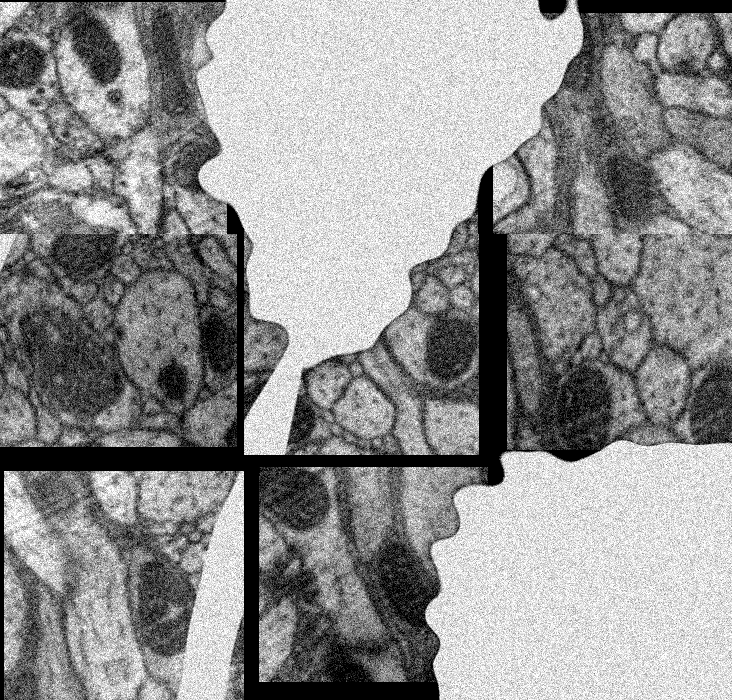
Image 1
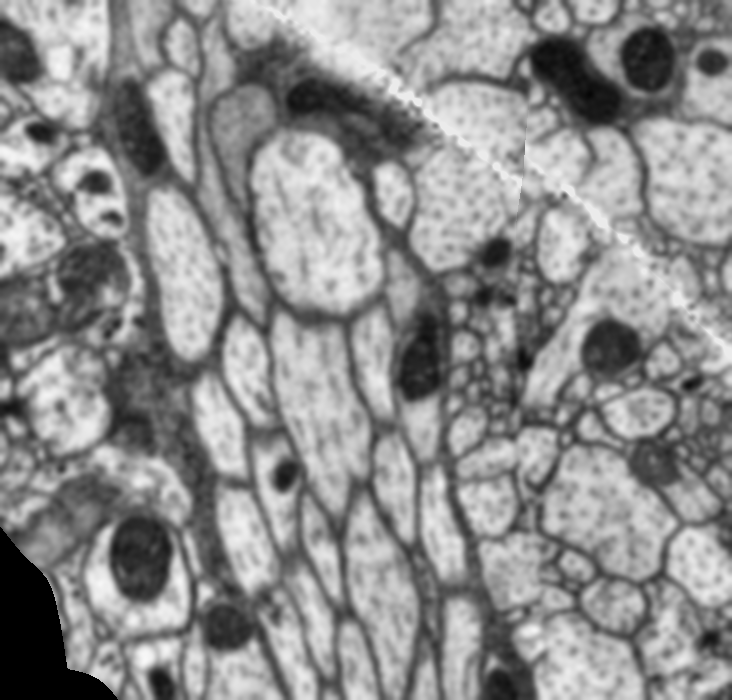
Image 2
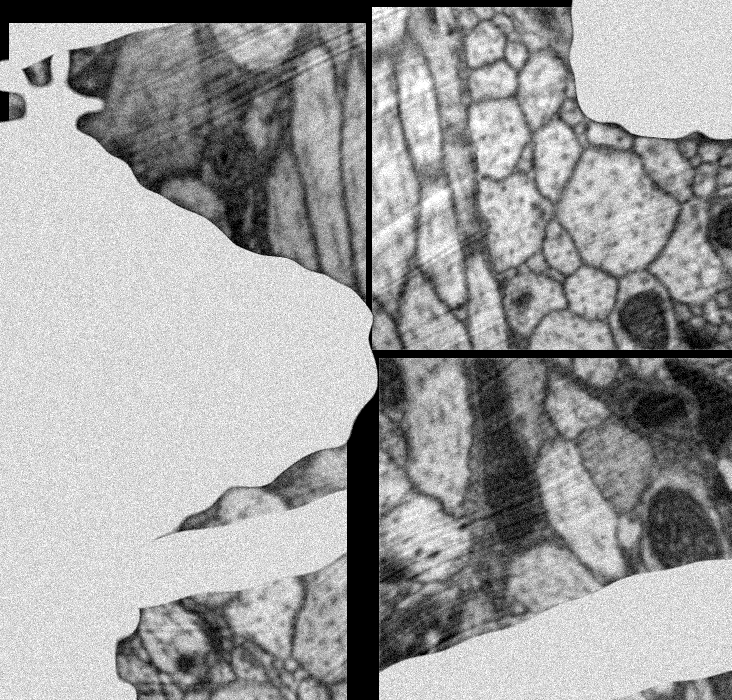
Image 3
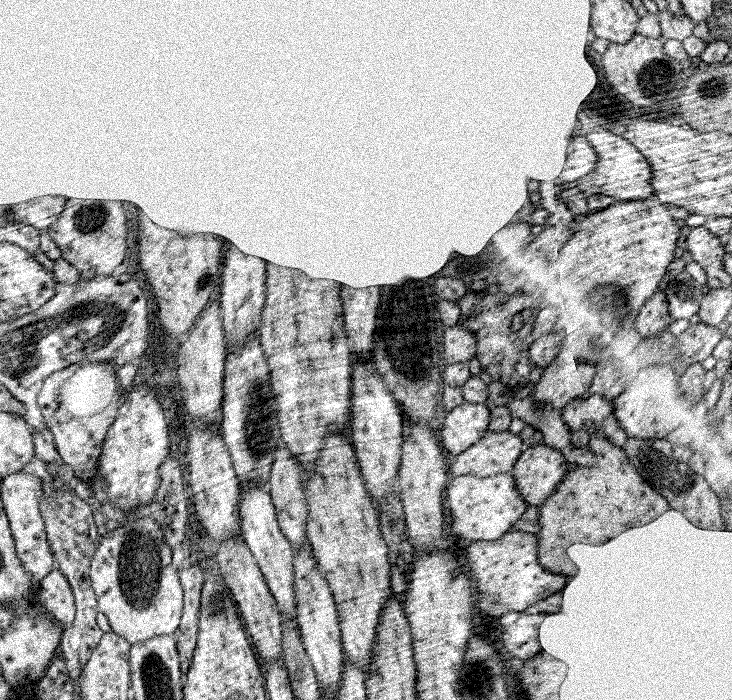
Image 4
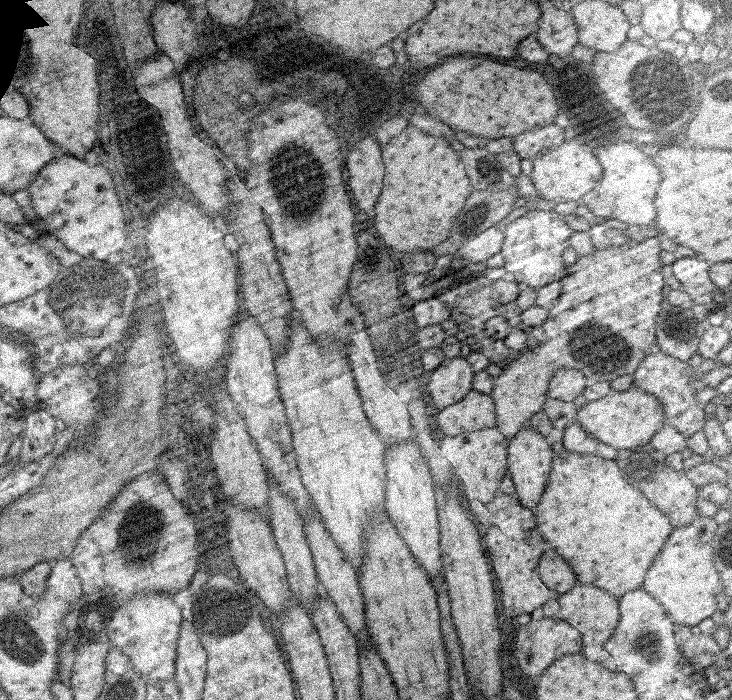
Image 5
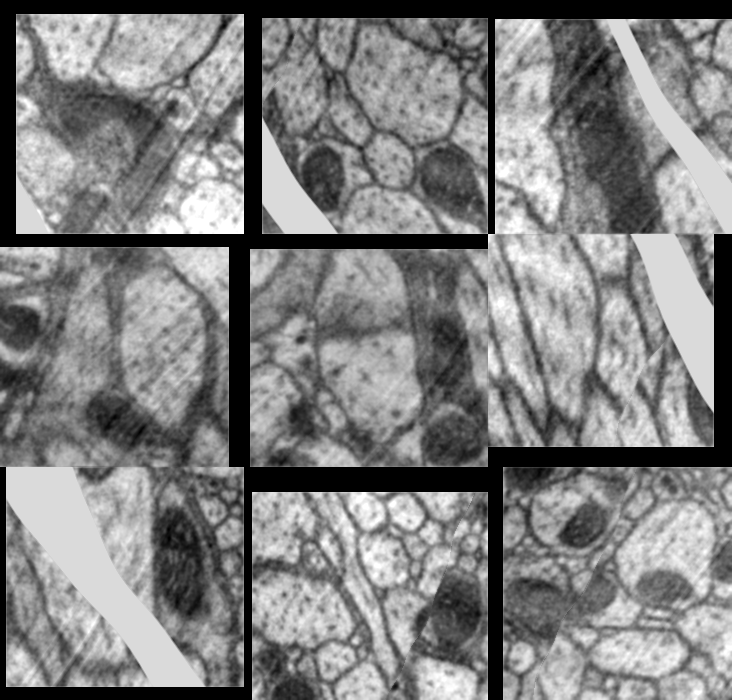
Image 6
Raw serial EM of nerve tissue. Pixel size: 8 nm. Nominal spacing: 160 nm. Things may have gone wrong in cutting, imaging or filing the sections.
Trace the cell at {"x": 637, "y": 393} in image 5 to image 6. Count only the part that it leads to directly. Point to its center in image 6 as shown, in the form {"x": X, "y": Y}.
{"x": 648, "y": 654}

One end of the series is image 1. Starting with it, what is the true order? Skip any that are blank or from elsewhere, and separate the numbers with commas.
1, 6, 3, 5, 2, 4

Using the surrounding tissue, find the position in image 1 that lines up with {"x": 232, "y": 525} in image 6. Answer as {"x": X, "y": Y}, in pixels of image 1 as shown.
{"x": 196, "y": 554}

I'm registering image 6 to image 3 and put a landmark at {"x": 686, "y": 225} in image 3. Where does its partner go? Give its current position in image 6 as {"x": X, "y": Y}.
{"x": 463, "y": 94}

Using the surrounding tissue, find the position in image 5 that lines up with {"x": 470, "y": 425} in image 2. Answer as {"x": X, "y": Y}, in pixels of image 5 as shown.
{"x": 449, "y": 378}

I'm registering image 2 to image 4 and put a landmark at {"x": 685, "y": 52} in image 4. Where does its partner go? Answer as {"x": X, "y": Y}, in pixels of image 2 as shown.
{"x": 675, "y": 17}

